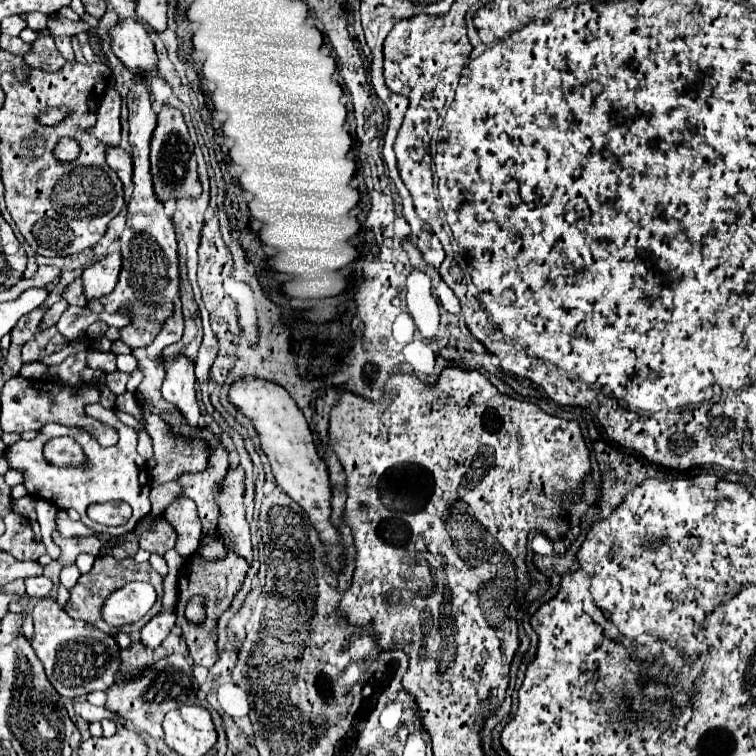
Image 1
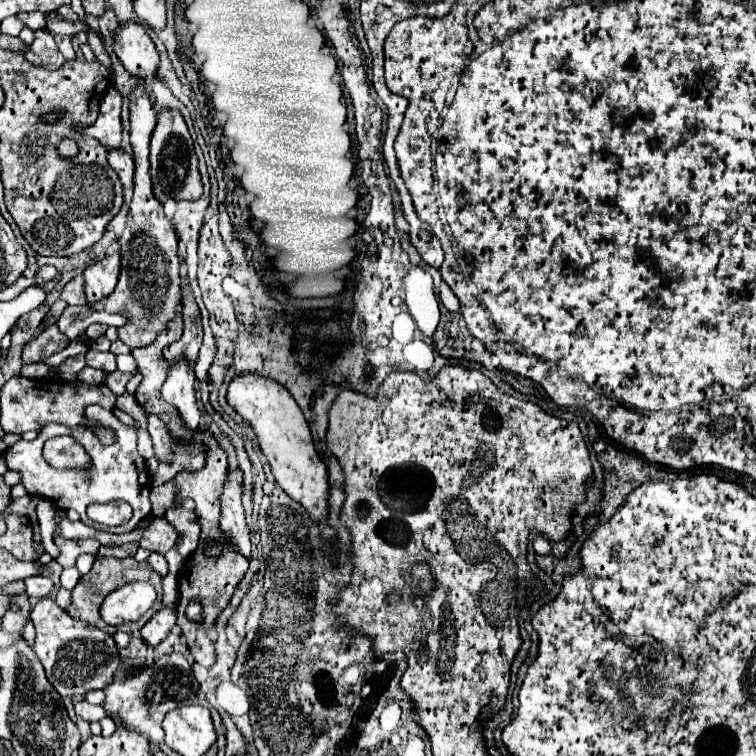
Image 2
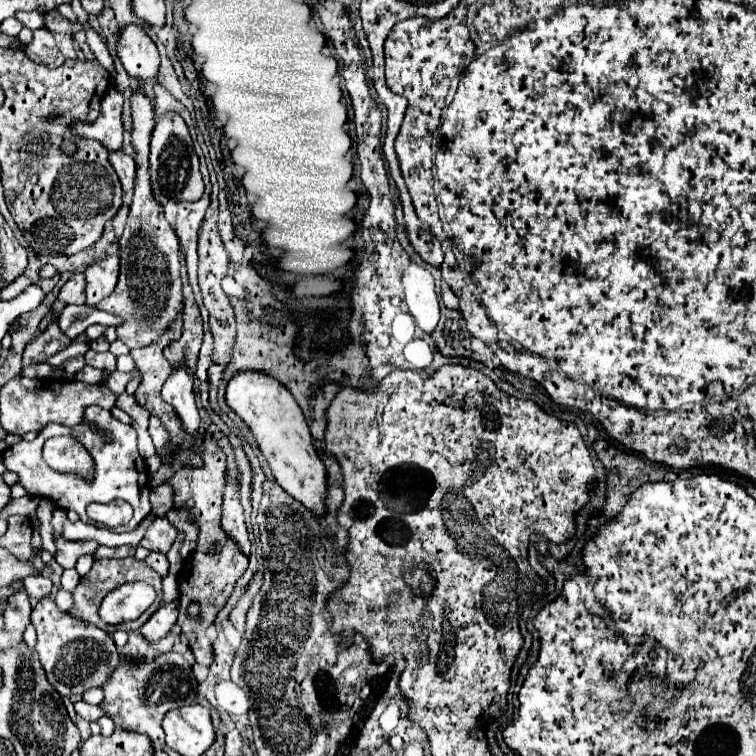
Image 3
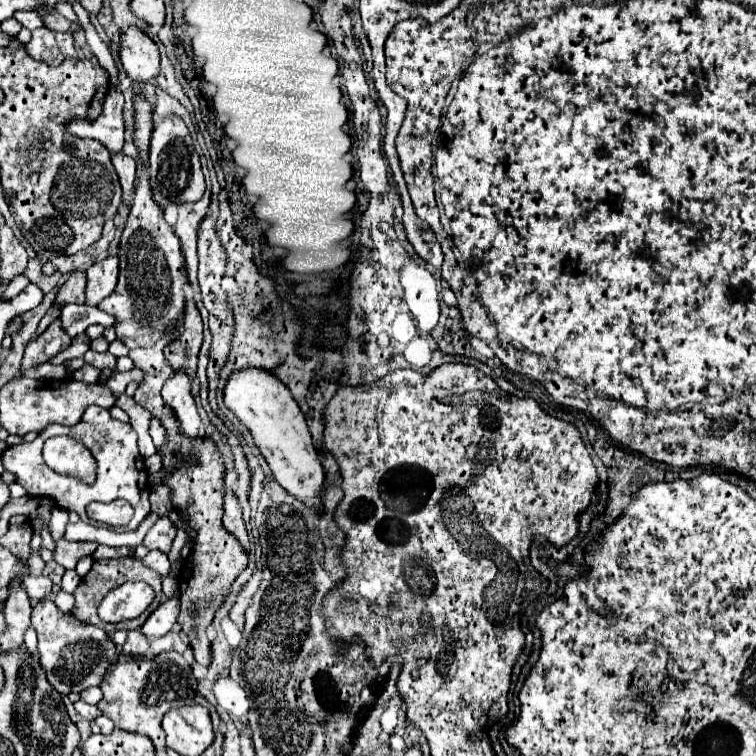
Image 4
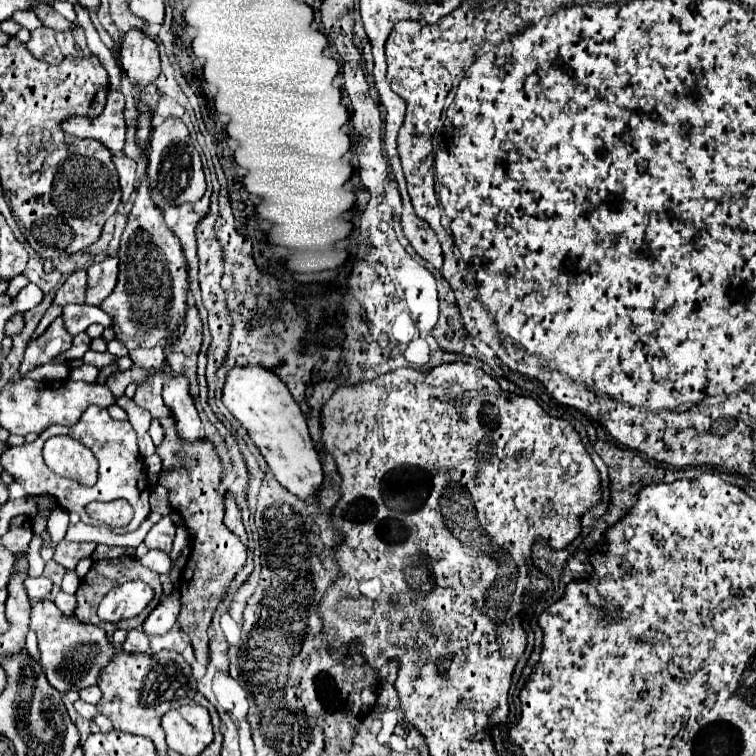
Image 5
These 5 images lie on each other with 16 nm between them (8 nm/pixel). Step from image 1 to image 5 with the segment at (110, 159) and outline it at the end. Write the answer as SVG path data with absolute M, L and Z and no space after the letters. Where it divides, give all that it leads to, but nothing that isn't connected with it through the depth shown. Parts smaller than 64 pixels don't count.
M114 156L114 164L120 176L120 188L122 188L122 204L128 202L130 194L134 192L134 182L136 182L136 162L130 160L128 156Z

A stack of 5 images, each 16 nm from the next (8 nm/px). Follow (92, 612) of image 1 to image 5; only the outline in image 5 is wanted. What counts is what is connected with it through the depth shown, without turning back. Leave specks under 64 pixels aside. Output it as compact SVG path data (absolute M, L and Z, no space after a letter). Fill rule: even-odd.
M132 556L106 558L106 560L98 560L98 562L94 562L94 564L92 564L92 568L90 568L90 572L84 576L84 580L82 580L82 584L80 584L80 586L82 586L82 588L78 588L78 592L76 592L76 598L78 598L78 602L80 602L80 604L78 604L78 618L80 618L80 620L86 620L86 622L90 622L90 624L97 624L106 632L113 632L118 628L130 630L130 628L140 626L140 624L144 622L144 616L150 612L150 608L152 608L152 606L156 606L156 604L160 602L160 598L162 598L162 584L160 584L158 574L156 574L156 572L152 572L152 570L148 570L148 568L144 568L144 566L142 566L136 558L132 558ZM130 580L142 580L142 582L148 582L148 584L154 588L154 598L152 598L152 602L144 608L144 612L142 612L142 614L138 614L138 616L130 618L130 620L122 620L122 622L116 623L100 621L98 619L98 614L94 614L94 612L98 610L98 602L102 600L102 596L104 596L110 588L114 588L116 584L124 584L124 582L130 582Z

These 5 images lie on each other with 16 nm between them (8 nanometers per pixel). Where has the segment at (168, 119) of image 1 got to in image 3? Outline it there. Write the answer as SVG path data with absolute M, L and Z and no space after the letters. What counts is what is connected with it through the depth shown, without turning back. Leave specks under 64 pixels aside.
M166 114L152 132L150 142L150 182L152 182L152 194L154 200L160 206L166 206L166 202L196 202L204 194L204 180L200 172L200 160L192 146L192 138L188 132L188 126L178 114Z

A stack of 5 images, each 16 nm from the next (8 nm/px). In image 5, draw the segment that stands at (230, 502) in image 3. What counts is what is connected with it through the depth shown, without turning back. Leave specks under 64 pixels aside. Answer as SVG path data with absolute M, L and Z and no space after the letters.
M226 496L226 516L224 516L224 522L228 524L228 528L232 528L232 532L236 532L244 540L244 544L248 542L246 540L246 530L242 526L242 518L240 518L240 508L236 506L236 502L230 496Z

